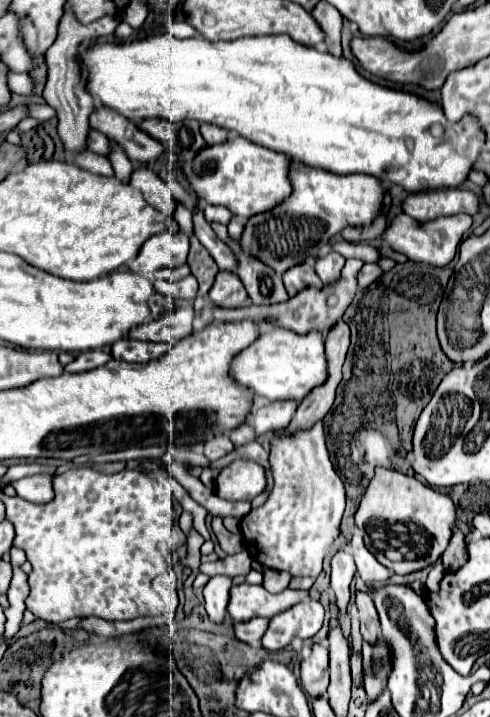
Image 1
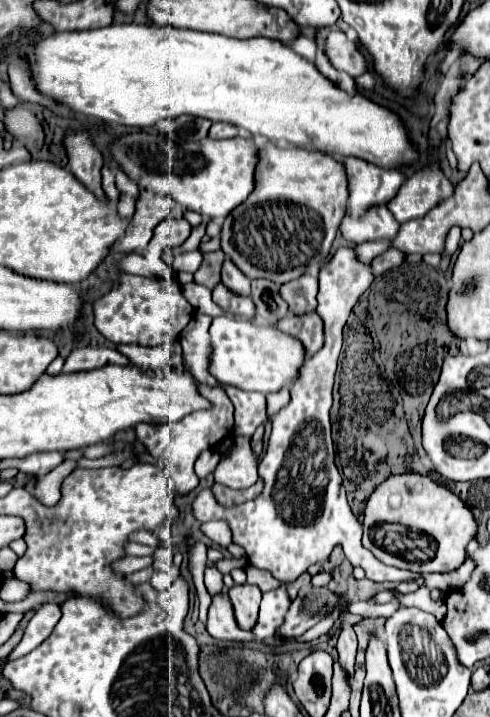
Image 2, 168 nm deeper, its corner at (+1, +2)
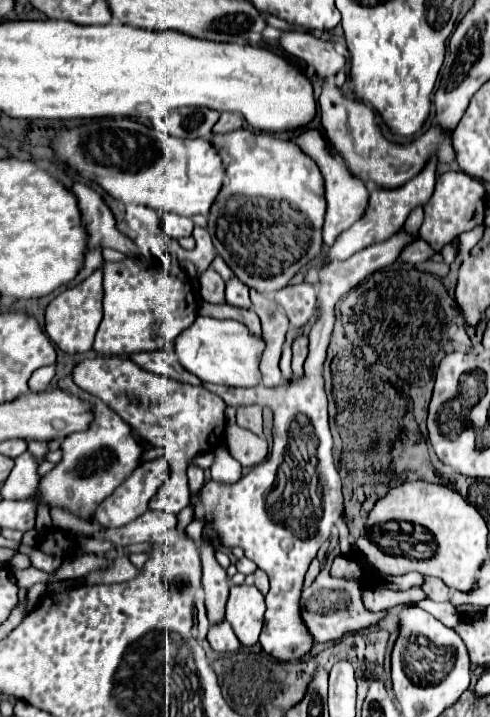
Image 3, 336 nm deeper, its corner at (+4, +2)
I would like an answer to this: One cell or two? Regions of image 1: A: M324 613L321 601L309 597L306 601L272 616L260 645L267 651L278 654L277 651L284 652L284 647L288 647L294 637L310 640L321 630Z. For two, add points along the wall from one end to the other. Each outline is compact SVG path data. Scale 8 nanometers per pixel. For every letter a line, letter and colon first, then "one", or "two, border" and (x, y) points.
A: one

